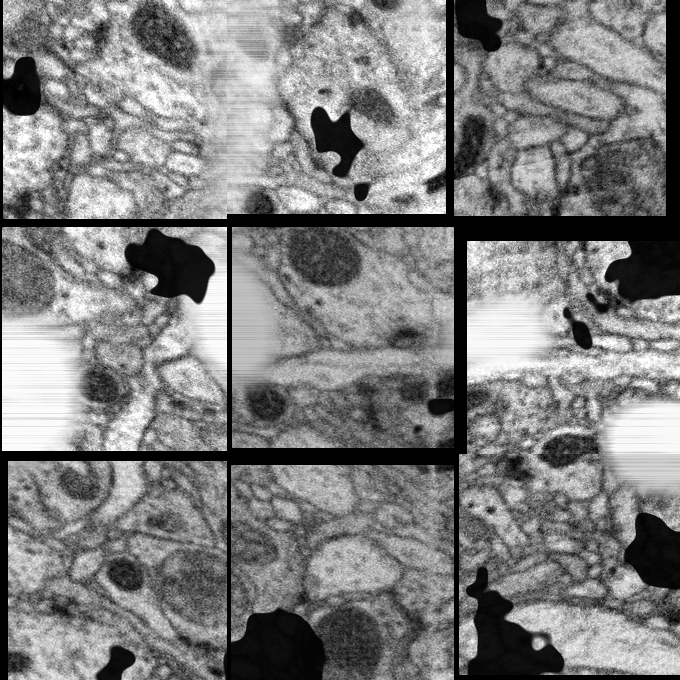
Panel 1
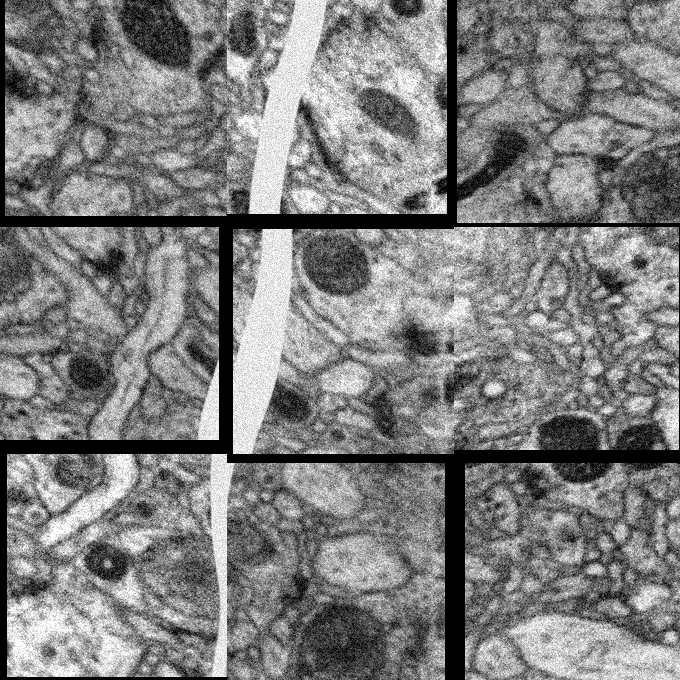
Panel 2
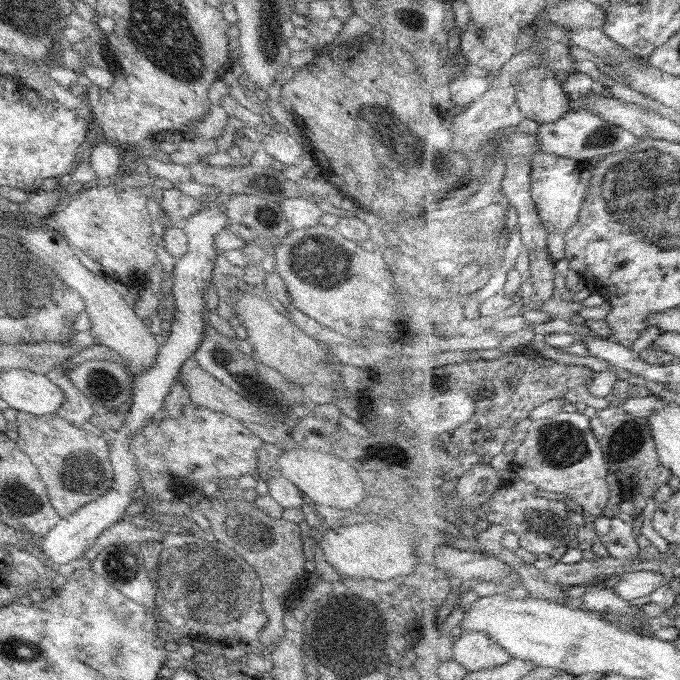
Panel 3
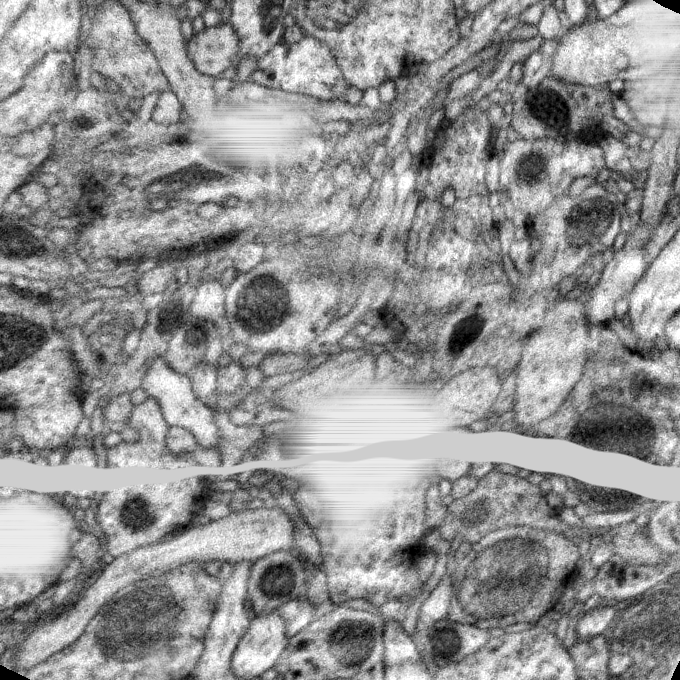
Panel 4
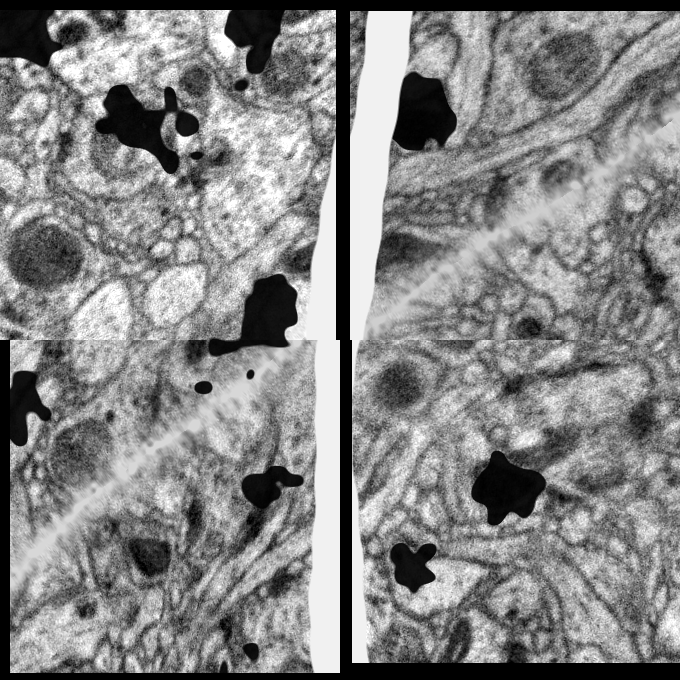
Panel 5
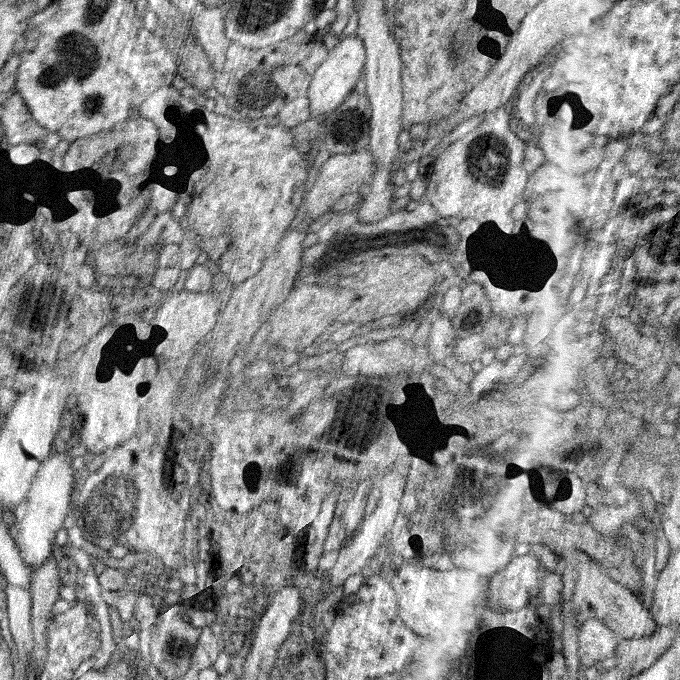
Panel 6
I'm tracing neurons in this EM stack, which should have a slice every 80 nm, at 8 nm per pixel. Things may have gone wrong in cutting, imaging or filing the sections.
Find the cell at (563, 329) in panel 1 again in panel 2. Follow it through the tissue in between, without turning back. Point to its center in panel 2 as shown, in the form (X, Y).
(555, 289)

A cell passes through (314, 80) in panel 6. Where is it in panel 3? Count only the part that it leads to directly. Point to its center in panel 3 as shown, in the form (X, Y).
(34, 394)

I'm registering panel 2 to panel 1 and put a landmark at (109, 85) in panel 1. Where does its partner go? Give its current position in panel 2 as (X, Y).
(100, 81)

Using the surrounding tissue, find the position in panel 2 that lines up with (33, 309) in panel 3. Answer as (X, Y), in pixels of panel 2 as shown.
(12, 294)

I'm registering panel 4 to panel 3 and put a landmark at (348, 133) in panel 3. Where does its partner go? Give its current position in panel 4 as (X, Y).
(157, 222)

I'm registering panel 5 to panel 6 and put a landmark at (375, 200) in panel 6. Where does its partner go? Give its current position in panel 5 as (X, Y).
(431, 208)

